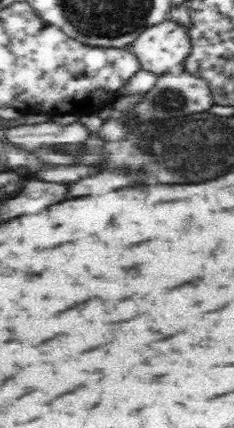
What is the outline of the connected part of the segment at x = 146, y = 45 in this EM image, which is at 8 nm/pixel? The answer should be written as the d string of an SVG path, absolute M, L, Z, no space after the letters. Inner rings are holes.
M169 19L140 31L126 46L140 63L140 69L157 76L177 71L188 58L189 47L184 27Z

